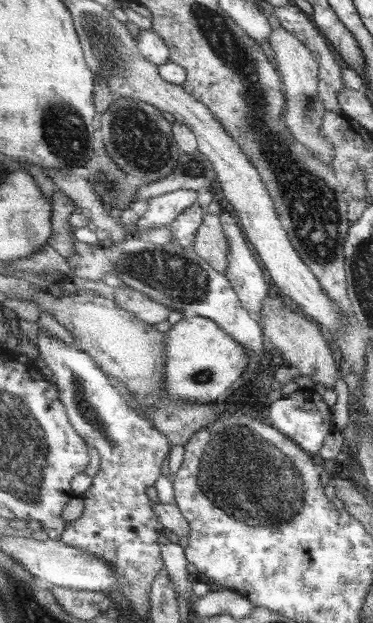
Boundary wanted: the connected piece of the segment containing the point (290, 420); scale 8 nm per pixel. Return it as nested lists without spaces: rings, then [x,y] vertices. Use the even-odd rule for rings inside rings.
[[[298,389],[297,391],[281,397],[271,402],[268,407],[271,426],[275,427],[281,434],[288,436],[299,446],[304,448],[305,452],[317,455],[323,445],[327,435],[335,433],[336,429],[333,419],[332,405],[329,405],[319,392],[315,389]]]

